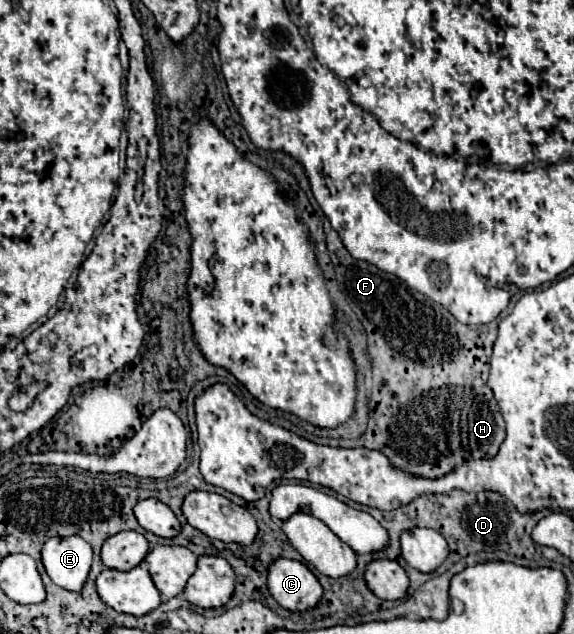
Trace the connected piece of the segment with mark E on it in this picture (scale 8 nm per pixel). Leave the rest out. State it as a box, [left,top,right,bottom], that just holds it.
[43,536,91,592]

